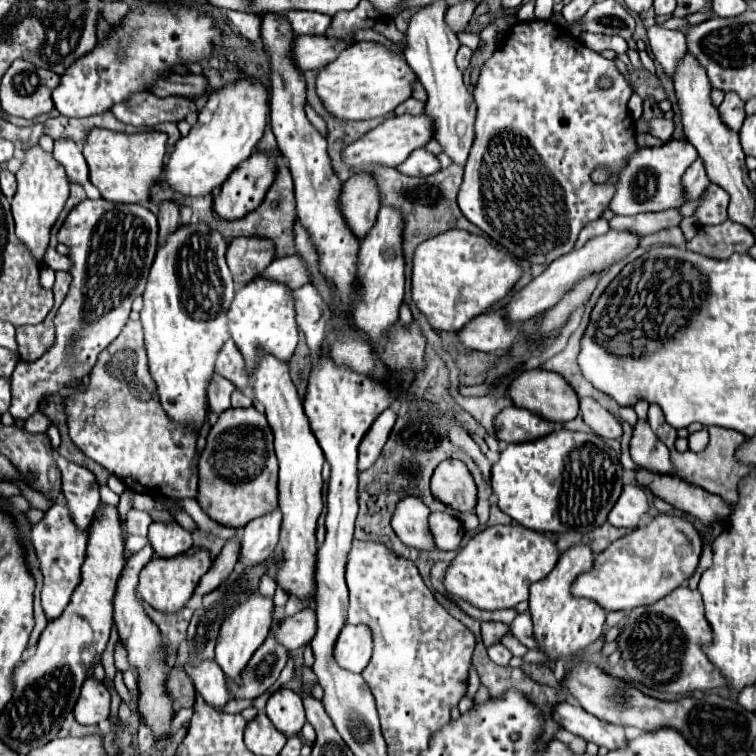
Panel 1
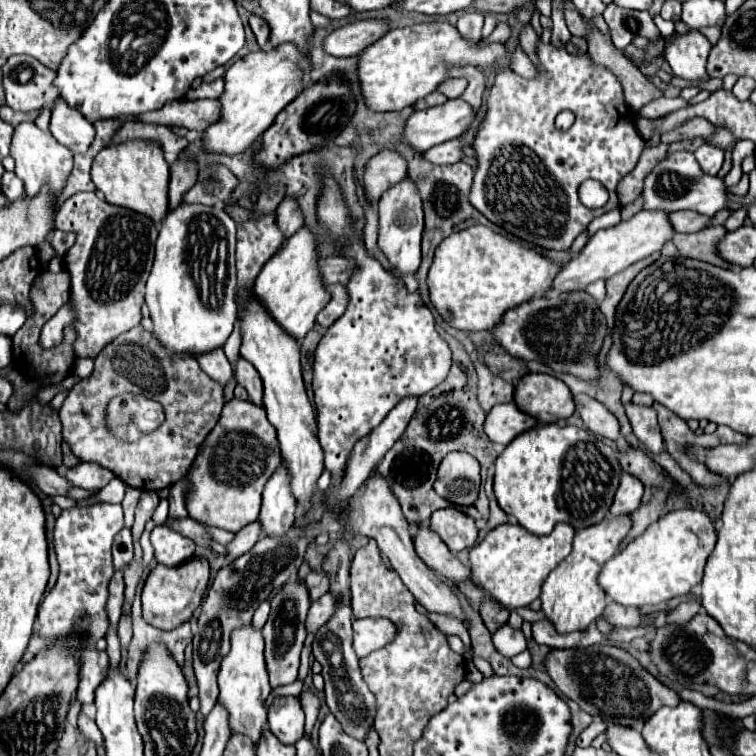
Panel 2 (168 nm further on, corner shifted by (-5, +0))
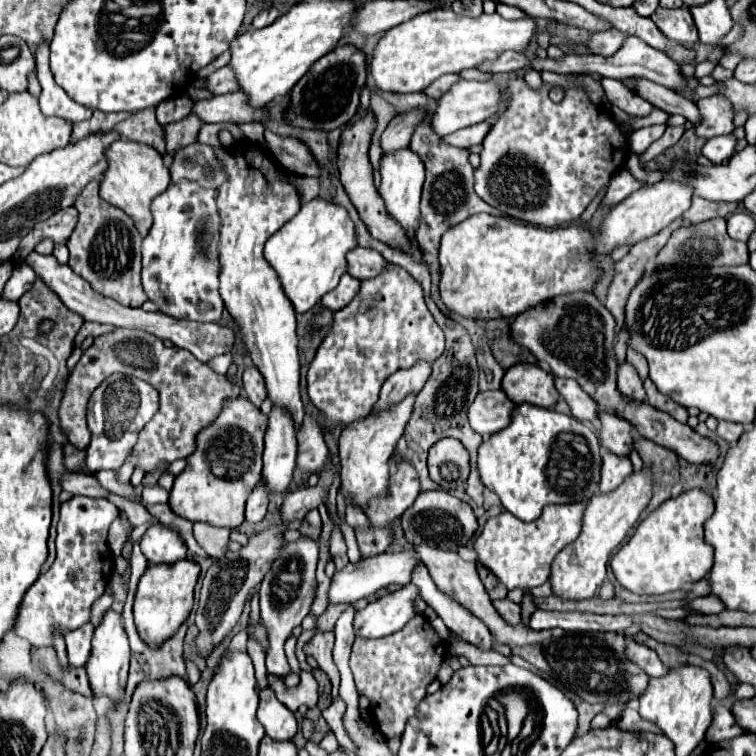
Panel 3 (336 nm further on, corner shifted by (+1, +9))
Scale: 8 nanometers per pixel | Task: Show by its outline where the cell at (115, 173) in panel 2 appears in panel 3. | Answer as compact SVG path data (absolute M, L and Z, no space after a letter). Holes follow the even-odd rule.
M124 139L114 141L106 149L106 157L108 157L110 165L100 183L100 197L104 201L108 201L110 205L116 205L124 213L128 213L128 217L132 217L138 233L142 237L146 237L148 229L152 227L150 203L156 195L166 191L166 187L170 183L168 167L164 165L162 155L156 153L156 149L152 149L150 145L136 145L134 141L124 141Z

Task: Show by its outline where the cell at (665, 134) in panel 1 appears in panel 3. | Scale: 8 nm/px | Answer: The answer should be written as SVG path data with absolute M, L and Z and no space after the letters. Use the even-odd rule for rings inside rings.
M712 95L698 101L702 113L702 123L696 127L696 133L704 139L716 135L728 135L734 131L734 113L732 103L720 95Z

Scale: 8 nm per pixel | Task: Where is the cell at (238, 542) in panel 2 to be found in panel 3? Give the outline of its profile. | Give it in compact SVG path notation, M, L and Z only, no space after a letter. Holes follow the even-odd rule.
M260 481L246 501L246 521L258 523L264 519L266 511L268 511L268 489L264 489L264 483Z

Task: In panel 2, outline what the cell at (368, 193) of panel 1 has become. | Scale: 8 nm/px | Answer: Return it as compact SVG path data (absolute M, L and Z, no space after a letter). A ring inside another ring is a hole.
M382 150L366 164L364 192L368 200L378 202L390 186L394 186L396 182L402 182L404 178L406 178L406 160L400 158L398 152Z

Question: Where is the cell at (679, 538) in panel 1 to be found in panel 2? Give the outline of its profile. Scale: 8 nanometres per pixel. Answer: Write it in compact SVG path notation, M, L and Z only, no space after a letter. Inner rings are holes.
M674 510L658 518L644 534L618 550L602 568L598 584L606 596L622 606L656 606L674 596L692 592L702 582L704 566L714 550L716 530L712 520L700 510Z

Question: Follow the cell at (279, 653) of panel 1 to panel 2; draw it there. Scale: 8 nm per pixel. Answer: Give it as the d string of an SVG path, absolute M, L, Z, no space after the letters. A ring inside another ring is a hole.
M290 580L286 582L274 596L272 596L272 610L270 610L270 618L264 624L262 632L264 632L264 640L266 640L266 670L270 676L270 686L284 686L284 684L292 684L298 676L298 666L300 666L300 652L302 652L302 644L306 638L306 630L304 630L304 620L310 608L310 598L308 598L308 590L304 586L304 582L296 582Z

